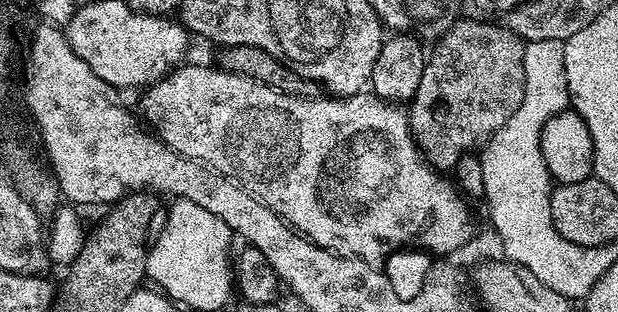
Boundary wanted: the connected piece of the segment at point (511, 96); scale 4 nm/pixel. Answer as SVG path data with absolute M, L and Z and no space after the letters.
M461 18L452 22L433 43L434 51L429 51L424 76L420 76L420 88L416 88L408 103L410 131L418 149L431 166L442 172L453 168L465 154L481 151L491 136L506 123L508 116L520 108L520 100L524 100L526 43L512 33L509 25L497 26L494 20L477 22L474 18Z

